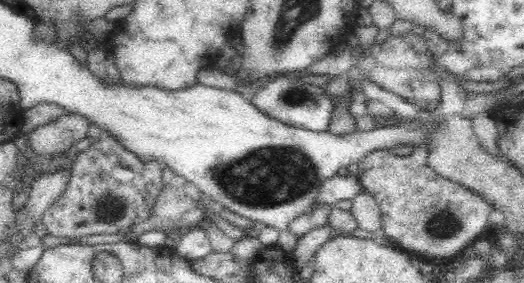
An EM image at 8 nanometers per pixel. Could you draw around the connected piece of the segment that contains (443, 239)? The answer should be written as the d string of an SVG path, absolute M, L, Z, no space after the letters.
M428 143L413 148L408 156L396 155L392 148L368 151L357 161L361 187L379 203L384 237L390 242L430 257L459 255L488 229L492 208L468 186L441 176L428 165Z

